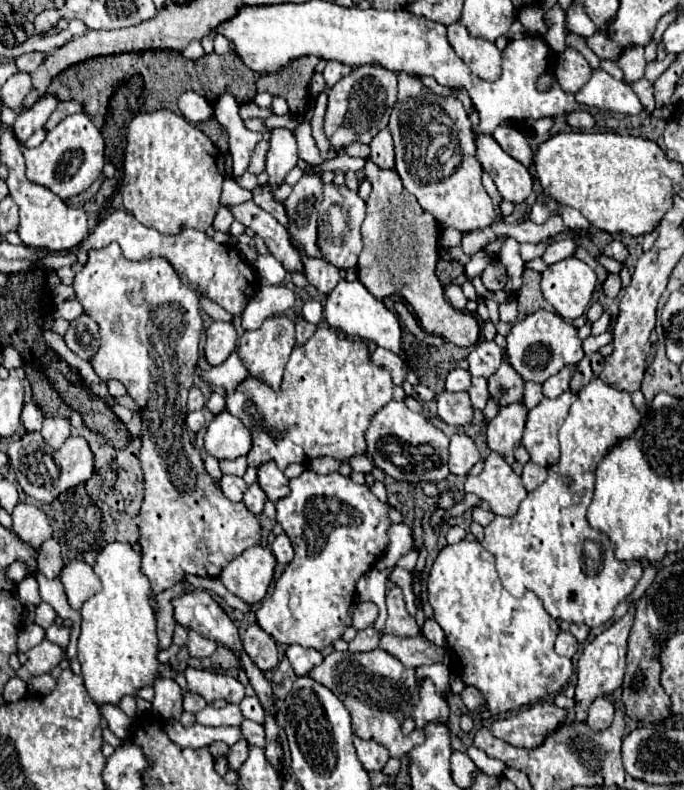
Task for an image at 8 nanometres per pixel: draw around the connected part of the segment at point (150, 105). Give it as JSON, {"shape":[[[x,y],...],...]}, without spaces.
{"shape":[[[230,49],[226,55],[210,53],[200,57],[198,61],[188,61],[180,53],[174,51],[142,51],[142,53],[120,53],[120,55],[108,55],[108,57],[94,57],[88,61],[82,61],[78,65],[68,67],[62,71],[52,85],[48,87],[48,95],[58,97],[58,101],[78,101],[84,107],[84,113],[98,125],[98,129],[104,125],[104,115],[108,107],[108,99],[112,97],[114,89],[122,79],[128,79],[130,75],[140,73],[144,79],[144,99],[146,99],[146,111],[156,109],[170,109],[174,113],[180,113],[176,107],[176,99],[186,89],[196,89],[202,93],[210,103],[216,101],[222,93],[232,93],[238,103],[252,101],[256,95],[256,82],[260,74],[246,69],[242,65],[242,59],[234,49]]]}

